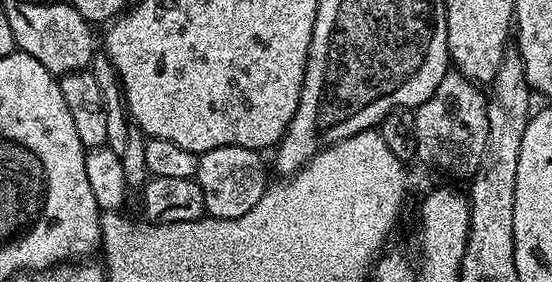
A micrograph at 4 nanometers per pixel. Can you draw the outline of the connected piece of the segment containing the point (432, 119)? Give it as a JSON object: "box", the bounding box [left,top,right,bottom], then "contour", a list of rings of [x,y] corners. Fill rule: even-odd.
{"box":[414,70,488,178],"contour":[[[450,70],[444,75],[442,82],[438,82],[438,90],[414,110],[417,161],[448,176],[471,178],[476,173],[486,150],[488,133],[488,102],[485,93],[480,92],[483,92],[481,85],[467,80],[460,72]]]}

